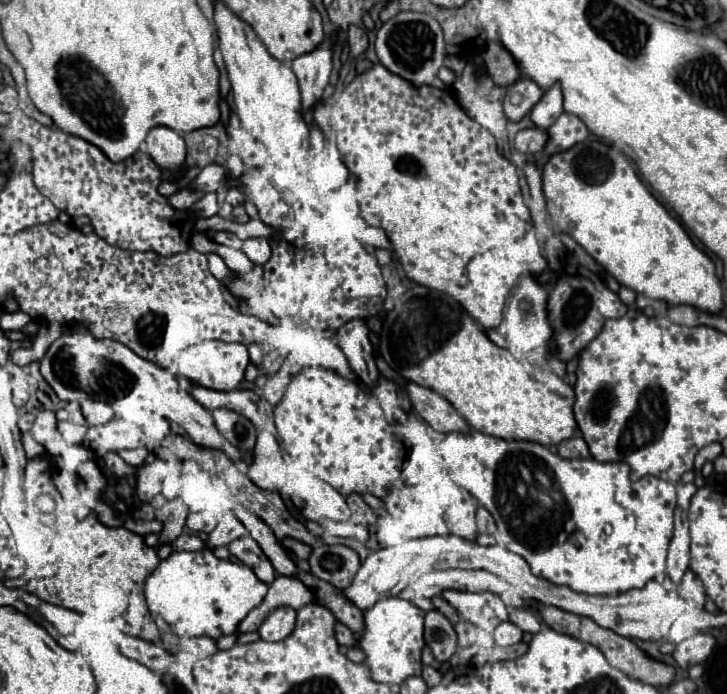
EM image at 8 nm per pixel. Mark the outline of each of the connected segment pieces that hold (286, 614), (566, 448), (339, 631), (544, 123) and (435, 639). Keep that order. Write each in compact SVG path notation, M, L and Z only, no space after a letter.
M280 606L266 616L266 620L258 628L258 634L262 640L280 642L294 630L294 622L296 622L296 610Z
M576 434L576 436L558 444L558 454L562 458L588 458L590 450L588 450L584 438L580 434Z
M340 622L334 624L334 632L336 632L336 640L338 640L342 646L352 646L352 644L356 642L354 632L352 632L350 628L346 628L346 626L342 626Z
M556 82L548 90L544 90L544 96L540 98L540 102L534 104L534 108L530 110L528 116L538 128L548 130L558 120L558 116L562 112L564 112L564 108L562 108L562 90L560 90L560 84Z
M438 610L426 612L424 618L424 640L432 650L436 662L446 662L458 648L458 638L454 626Z

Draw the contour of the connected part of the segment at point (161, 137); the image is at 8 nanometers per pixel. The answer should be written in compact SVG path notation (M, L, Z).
M164 126L152 128L146 138L146 152L150 158L164 170L176 174L186 160L186 144L184 138Z

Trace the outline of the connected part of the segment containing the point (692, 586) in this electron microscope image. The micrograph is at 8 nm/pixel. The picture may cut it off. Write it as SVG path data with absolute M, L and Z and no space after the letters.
M686 570L686 574L682 576L680 586L682 586L682 588L684 588L684 590L686 590L698 604L704 602L704 586L702 586L700 578L698 578L692 570Z

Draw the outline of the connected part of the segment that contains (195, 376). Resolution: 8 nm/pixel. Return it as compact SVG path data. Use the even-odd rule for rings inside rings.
M202 342L198 346L190 346L182 352L180 356L180 364L178 364L178 372L190 382L190 384L198 384L210 390L220 390L220 392L230 392L234 390L240 380L244 378L244 368L250 362L248 358L248 350L244 344L226 344L226 342Z

